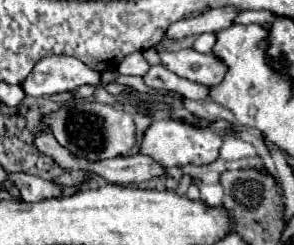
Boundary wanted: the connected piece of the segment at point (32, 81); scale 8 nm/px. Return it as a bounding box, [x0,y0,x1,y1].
[21,56,99,96]

